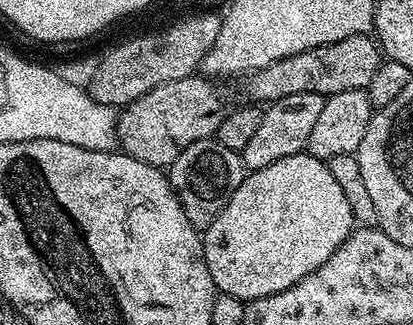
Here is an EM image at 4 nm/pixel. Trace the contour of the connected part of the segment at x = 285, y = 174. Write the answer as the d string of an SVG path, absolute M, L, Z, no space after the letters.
M302 152L285 156L284 159L276 160L260 170L252 170L244 177L237 192L233 192L233 196L227 201L222 212L213 220L213 224L209 224L206 230L202 231L203 255L205 256L205 264L209 268L209 276L213 276L216 291L229 296L237 296L246 304L258 298L273 296L277 292L285 292L285 288L293 288L293 284L297 284L305 276L309 276L309 272L321 268L321 264L325 264L329 260L329 256L333 256L333 252L337 252L337 248L343 246L343 241L349 237L352 230L356 229L356 226L355 217L349 208L349 200L345 200L345 192L341 192L337 180L333 180L333 172L329 172L326 161Z

